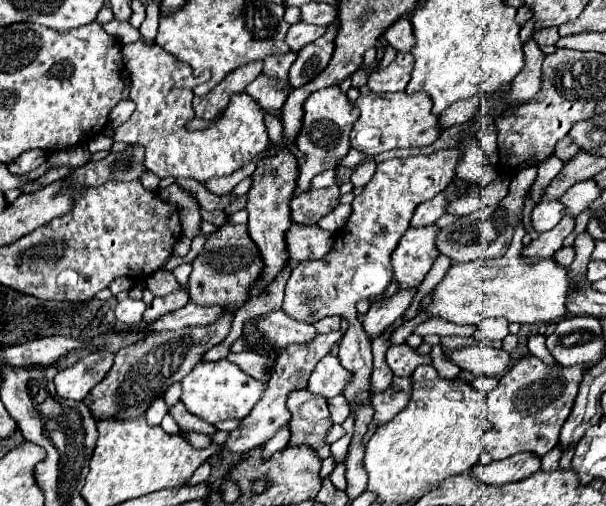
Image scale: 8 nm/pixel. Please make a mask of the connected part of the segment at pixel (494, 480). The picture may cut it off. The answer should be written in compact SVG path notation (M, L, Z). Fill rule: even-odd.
M522 451L522 453L510 455L508 459L492 461L488 465L476 465L472 469L472 473L482 483L506 485L506 483L512 483L512 481L520 481L524 477L530 477L538 469L540 469L540 457Z

